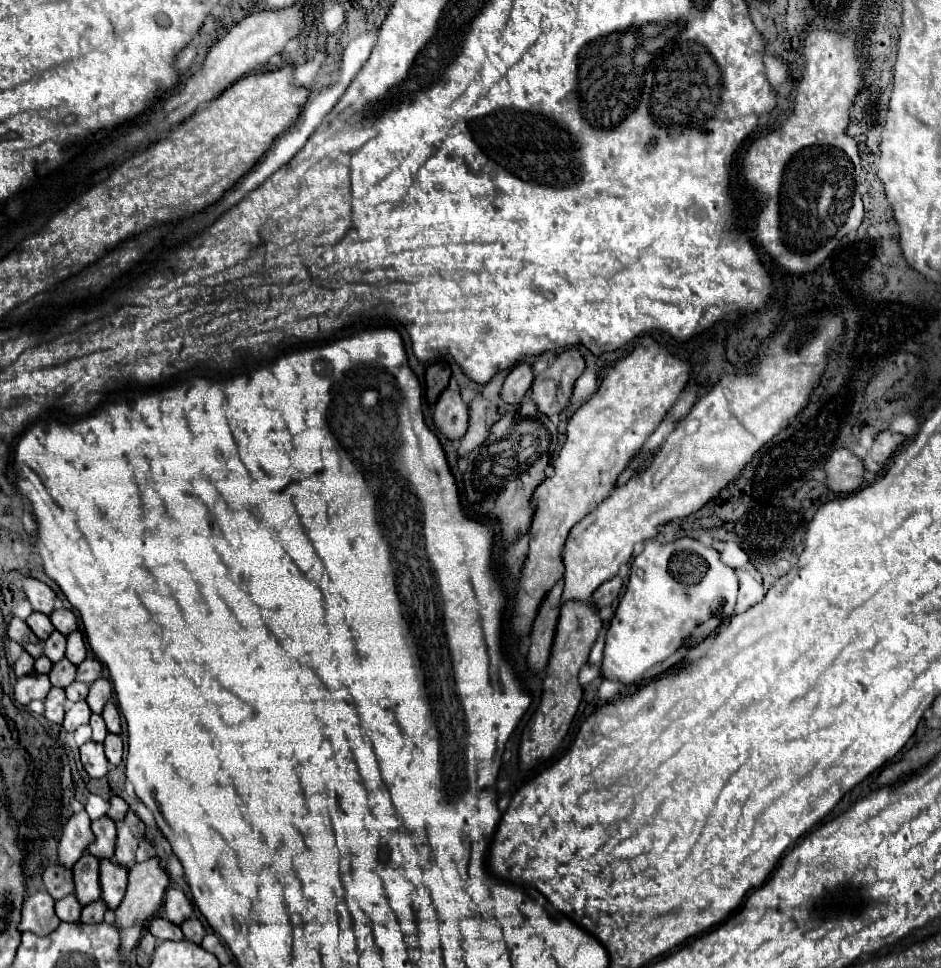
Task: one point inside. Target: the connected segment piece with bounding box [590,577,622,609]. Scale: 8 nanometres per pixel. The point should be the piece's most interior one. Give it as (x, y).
(609, 591)

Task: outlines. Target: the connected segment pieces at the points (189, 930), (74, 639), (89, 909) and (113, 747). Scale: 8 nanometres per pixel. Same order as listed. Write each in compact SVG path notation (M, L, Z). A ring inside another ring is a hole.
M192 917L192 919L184 921L184 923L180 925L180 929L182 929L182 933L184 933L184 937L186 937L188 941L202 943L202 937L204 937L204 927L202 927L202 923L200 923L196 917Z
M74 631L68 635L68 647L66 647L66 659L74 665L80 665L86 659L86 645L80 631Z
M102 899L82 907L82 915L80 915L80 923L100 923L104 919L106 913L106 905Z
M108 733L108 735L106 735L106 741L104 741L104 749L106 749L106 759L108 759L112 765L120 765L120 761L122 761L122 751L124 751L124 745L122 745L120 735Z

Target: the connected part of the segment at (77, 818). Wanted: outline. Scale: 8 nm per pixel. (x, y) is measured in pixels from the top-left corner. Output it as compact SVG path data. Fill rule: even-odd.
M80 811L70 817L66 823L60 845L58 845L58 863L72 869L74 863L84 855L86 847L94 841L94 833L90 829L90 817L86 811Z

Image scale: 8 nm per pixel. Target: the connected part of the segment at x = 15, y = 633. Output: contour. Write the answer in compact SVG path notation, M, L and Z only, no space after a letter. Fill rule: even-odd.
M14 617L14 619L10 621L10 625L8 625L8 637L10 637L12 641L20 643L34 659L38 659L38 657L42 655L42 649L40 649L40 645L38 645L40 639L30 631L30 627L26 625L26 621Z

